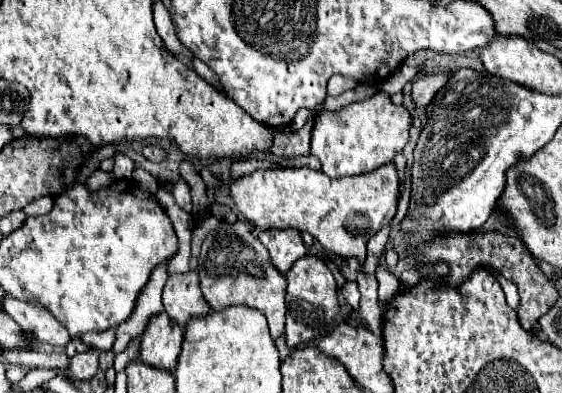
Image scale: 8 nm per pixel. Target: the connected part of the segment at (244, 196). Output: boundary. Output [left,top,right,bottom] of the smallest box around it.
[230,163,400,335]

